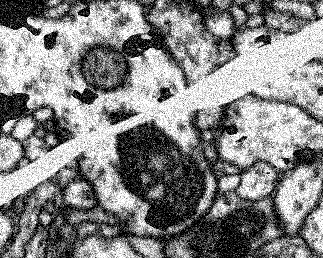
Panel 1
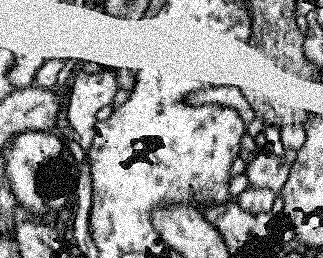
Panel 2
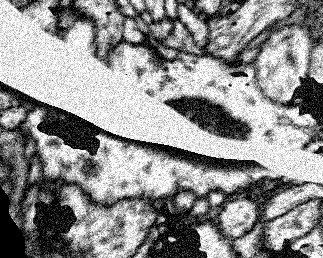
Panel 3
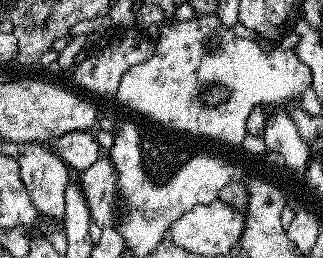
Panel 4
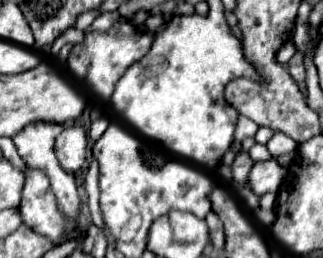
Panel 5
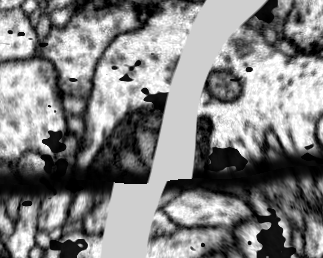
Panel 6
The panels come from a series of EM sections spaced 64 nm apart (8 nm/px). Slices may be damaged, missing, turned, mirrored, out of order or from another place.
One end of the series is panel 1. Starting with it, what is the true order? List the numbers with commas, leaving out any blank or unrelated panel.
1, 6, 4, 3, 5, 2

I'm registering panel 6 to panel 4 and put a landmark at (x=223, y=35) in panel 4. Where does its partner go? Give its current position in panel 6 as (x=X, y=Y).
(x=257, y=41)

